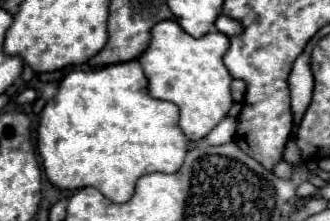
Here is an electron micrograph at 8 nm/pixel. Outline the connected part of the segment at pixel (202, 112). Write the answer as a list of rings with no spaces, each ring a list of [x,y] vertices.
[[[161,21],[151,31],[151,43],[147,51],[137,59],[149,79],[149,93],[155,99],[171,101],[179,105],[179,127],[187,139],[203,139],[217,123],[229,113],[233,97],[229,91],[231,75],[223,63],[223,55],[229,49],[229,37],[219,31],[195,39],[185,33],[175,21]]]

